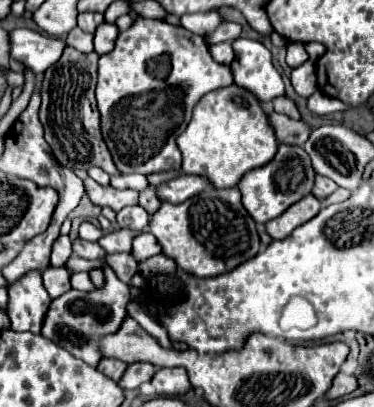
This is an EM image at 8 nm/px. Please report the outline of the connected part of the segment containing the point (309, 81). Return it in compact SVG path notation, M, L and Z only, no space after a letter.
M304 63L296 69L292 69L290 81L292 81L294 91L300 97L308 98L311 96L318 89L315 63Z

